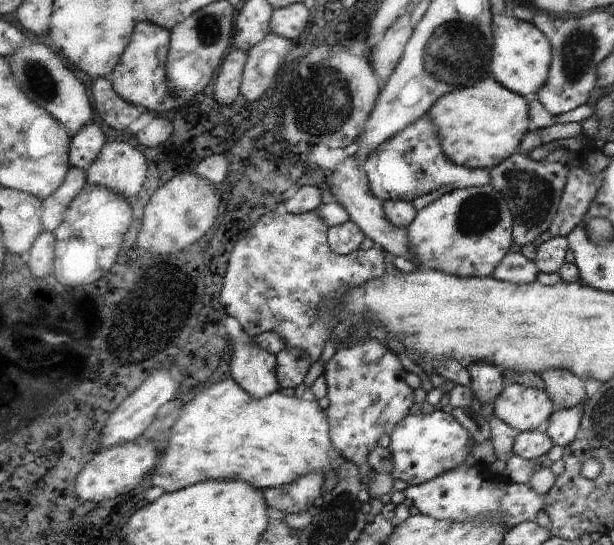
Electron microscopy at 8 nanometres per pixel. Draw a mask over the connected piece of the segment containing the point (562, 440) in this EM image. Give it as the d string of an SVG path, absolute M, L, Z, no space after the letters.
M584 402L576 404L574 408L568 408L568 410L556 410L552 420L544 428L544 434L548 438L552 438L554 446L566 448L568 444L572 444L576 440L582 416L584 416Z

